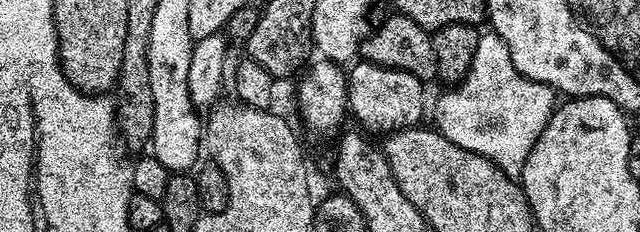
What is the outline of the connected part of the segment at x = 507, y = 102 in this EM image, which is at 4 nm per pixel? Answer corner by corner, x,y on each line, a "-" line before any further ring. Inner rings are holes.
487,31
473,45
470,59
466,77
448,88
448,93
439,101
438,132
457,143
457,147
479,153
505,172
519,175
557,108
556,90
521,75
517,67
513,67
509,47
505,47
494,31

